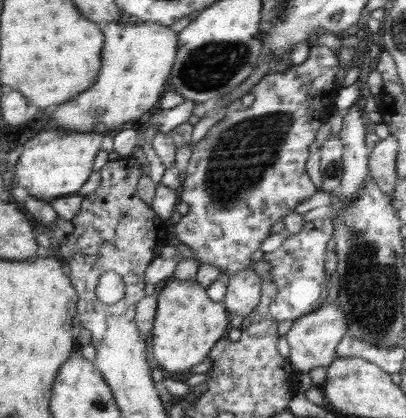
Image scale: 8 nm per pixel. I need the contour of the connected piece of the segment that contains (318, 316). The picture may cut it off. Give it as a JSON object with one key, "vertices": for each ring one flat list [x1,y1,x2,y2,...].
{"vertices":[[338,302,325,303,319,309,294,320,286,335,290,347,290,356,287,360,299,374,309,373,314,367,329,367,333,359,338,357,337,345,346,334,348,334,347,317,341,311,341,305]]}

